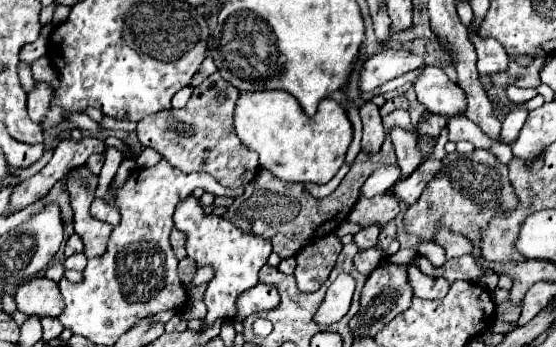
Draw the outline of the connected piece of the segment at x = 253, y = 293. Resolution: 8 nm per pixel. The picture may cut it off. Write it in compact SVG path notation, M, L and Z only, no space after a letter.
M257 283L237 297L237 301L235 301L237 313L235 313L233 321L243 321L251 313L273 309L277 303L279 303L279 295L275 293L275 289L267 287L263 283Z

